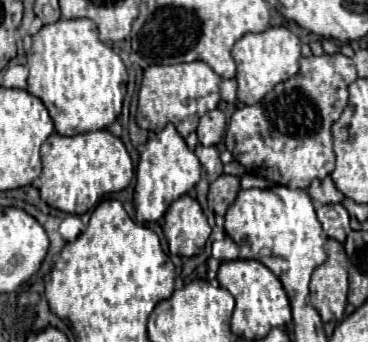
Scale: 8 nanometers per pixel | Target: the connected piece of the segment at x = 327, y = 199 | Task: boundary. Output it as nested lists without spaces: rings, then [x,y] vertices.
[[[325,177],[325,179],[315,179],[311,185],[309,185],[309,197],[313,201],[319,201],[323,205],[327,203],[341,203],[343,201],[343,193],[335,187],[333,179],[331,177]]]

